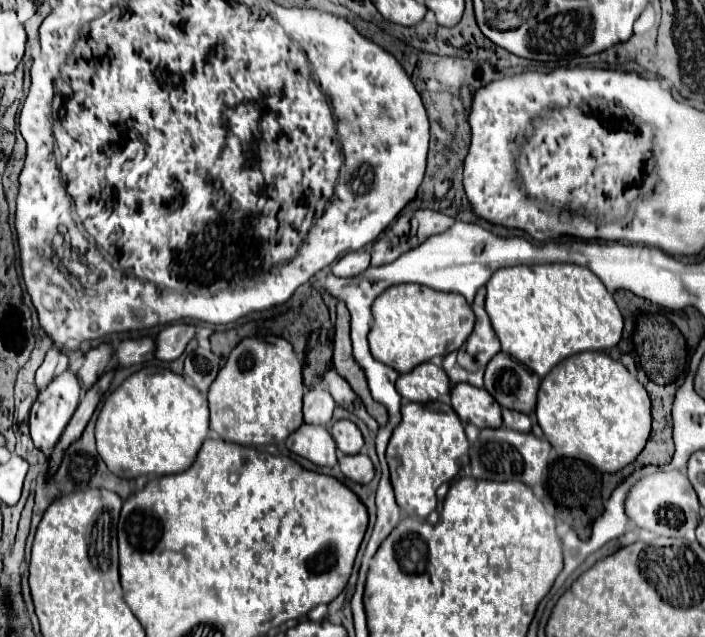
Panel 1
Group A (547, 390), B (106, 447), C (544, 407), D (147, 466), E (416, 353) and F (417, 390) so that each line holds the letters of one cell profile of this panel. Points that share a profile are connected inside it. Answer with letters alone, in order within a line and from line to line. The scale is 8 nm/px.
A C
B D
E
F

